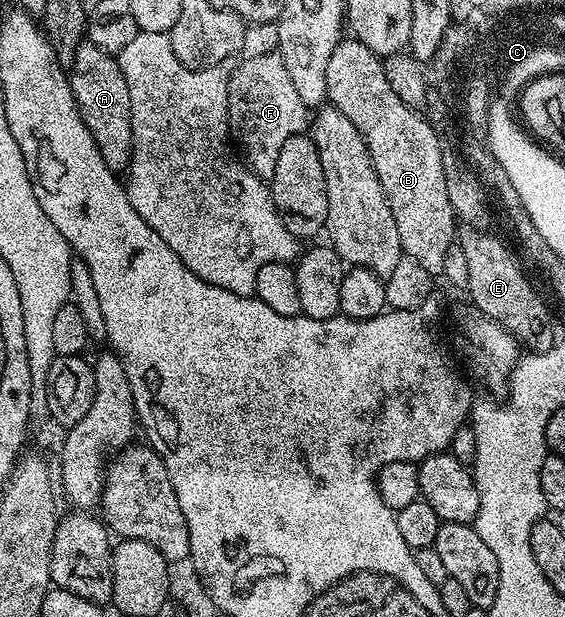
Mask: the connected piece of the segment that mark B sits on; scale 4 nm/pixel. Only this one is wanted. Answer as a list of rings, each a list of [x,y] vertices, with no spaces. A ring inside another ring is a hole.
[[[353,36],[343,37],[332,52],[326,97],[329,105],[344,112],[356,124],[360,136],[364,136],[400,232],[403,255],[416,260],[431,276],[441,275],[444,256],[456,242],[456,220],[450,214],[441,167],[437,165],[444,157],[439,131],[419,111],[396,96],[385,76],[383,59]]]

